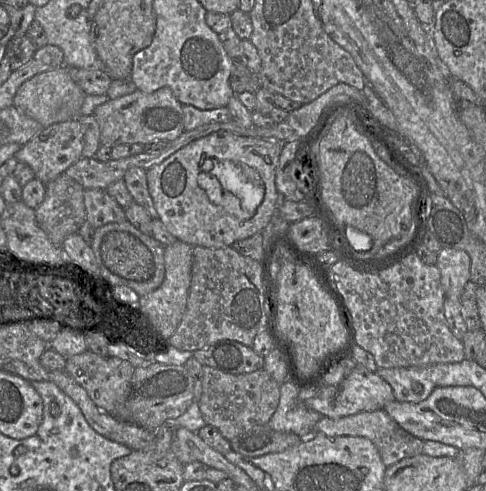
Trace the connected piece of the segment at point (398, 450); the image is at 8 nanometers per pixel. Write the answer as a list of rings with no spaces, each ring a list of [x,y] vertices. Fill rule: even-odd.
[[[383,409],[364,411],[340,418],[323,416],[315,425],[314,432],[324,433],[327,436],[366,437],[375,444],[386,467],[404,458],[421,454],[424,442],[401,428]]]

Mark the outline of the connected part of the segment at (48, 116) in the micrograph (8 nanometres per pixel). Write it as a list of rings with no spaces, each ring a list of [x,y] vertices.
[[[65,66],[45,71],[26,80],[18,88],[13,105],[23,114],[39,122],[44,128],[80,115],[84,101],[83,90],[73,81]]]

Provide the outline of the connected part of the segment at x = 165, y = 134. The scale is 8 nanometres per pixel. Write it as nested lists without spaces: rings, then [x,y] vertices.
[[[168,87],[160,88],[153,93],[144,93],[136,89],[130,94],[108,99],[106,103],[96,107],[93,116],[100,128],[100,144],[110,147],[120,144],[146,145],[154,141],[173,141],[185,131],[182,103]]]

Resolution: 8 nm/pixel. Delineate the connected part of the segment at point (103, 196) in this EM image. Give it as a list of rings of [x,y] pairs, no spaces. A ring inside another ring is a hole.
[[[85,189],[84,205],[86,220],[94,228],[126,219],[124,208],[107,193],[106,189]]]

